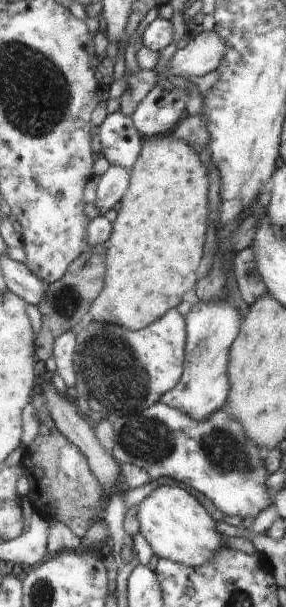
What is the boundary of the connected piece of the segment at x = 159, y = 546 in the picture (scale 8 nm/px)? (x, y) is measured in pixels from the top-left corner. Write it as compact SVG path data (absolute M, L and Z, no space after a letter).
M160 486L138 506L139 533L150 544L154 559L168 559L186 566L199 567L215 560L219 552L227 548L225 538L216 528L214 518L204 506L178 486Z

